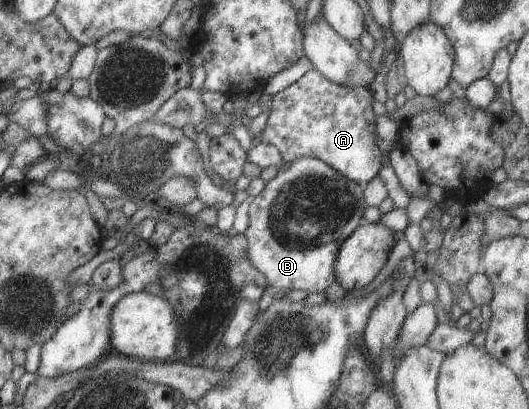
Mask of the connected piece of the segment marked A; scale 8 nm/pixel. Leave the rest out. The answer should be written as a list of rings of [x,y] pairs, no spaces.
[[[313,68],[273,95],[268,118],[261,130],[260,142],[275,146],[283,162],[290,162],[298,157],[316,157],[346,178],[365,185],[383,167],[380,163],[381,150],[376,147],[374,135],[368,128],[375,120],[372,102],[373,98],[367,87],[339,85],[324,78]]]

